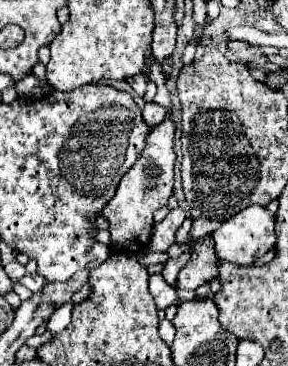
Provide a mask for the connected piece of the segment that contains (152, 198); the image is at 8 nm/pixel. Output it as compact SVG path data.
M171 118L151 128L147 136L147 146L139 156L139 162L135 162L135 166L131 166L131 170L121 178L115 196L103 208L101 216L109 224L111 250L127 252L135 256L145 252L143 248L147 248L153 228L153 212L159 210L161 206L167 206L167 200L173 194L173 164L175 164L173 134L175 134L175 124Z

